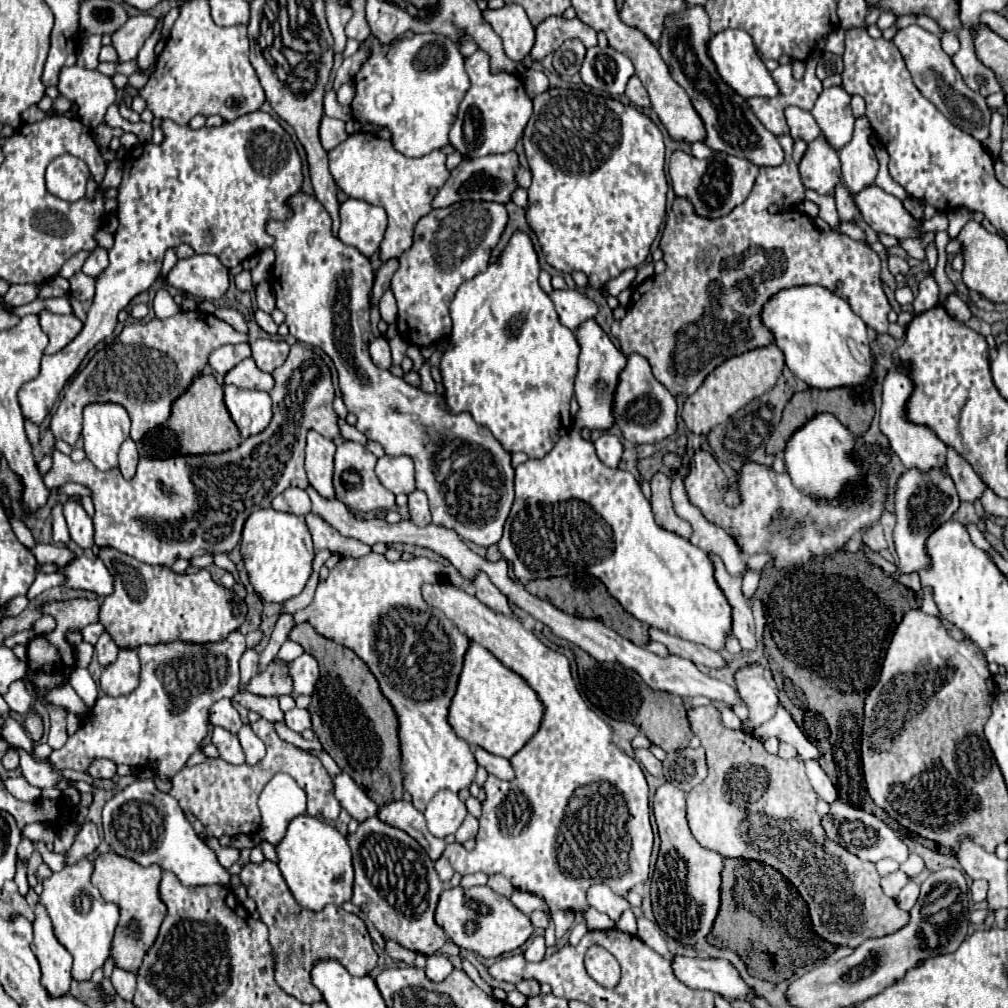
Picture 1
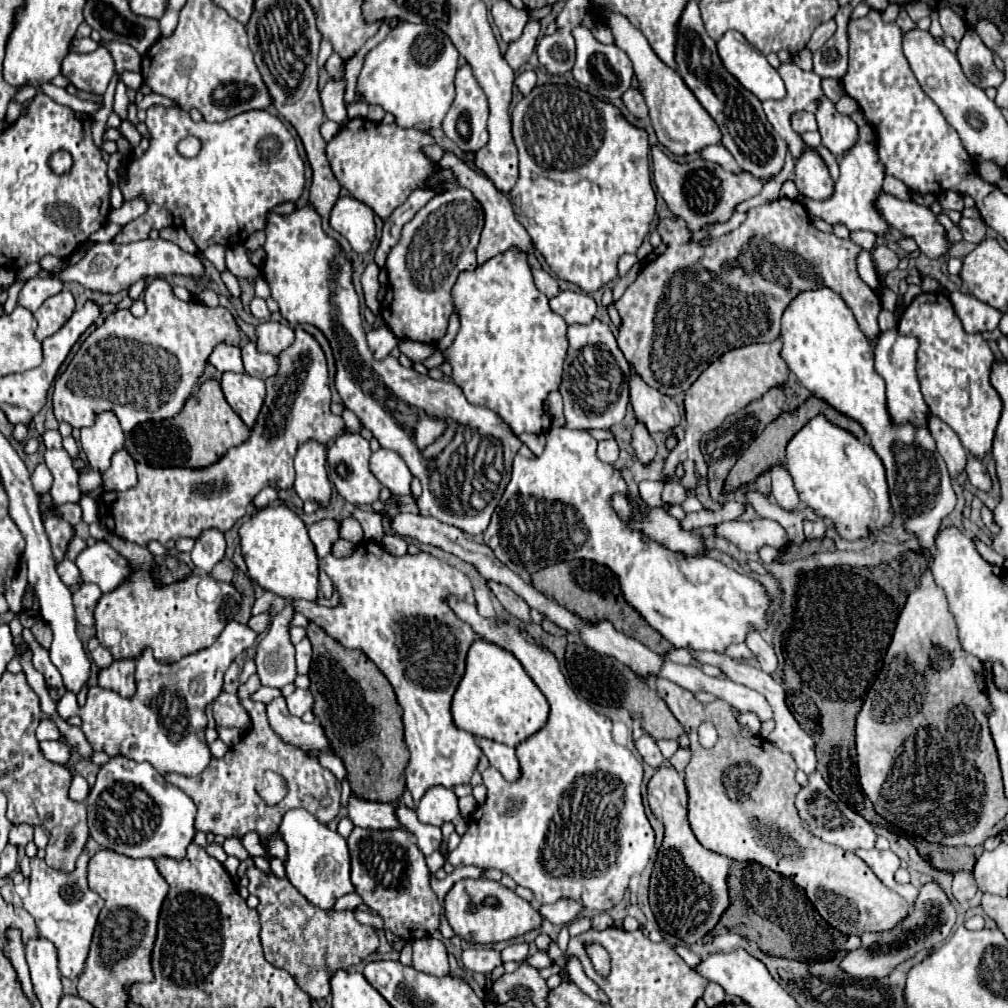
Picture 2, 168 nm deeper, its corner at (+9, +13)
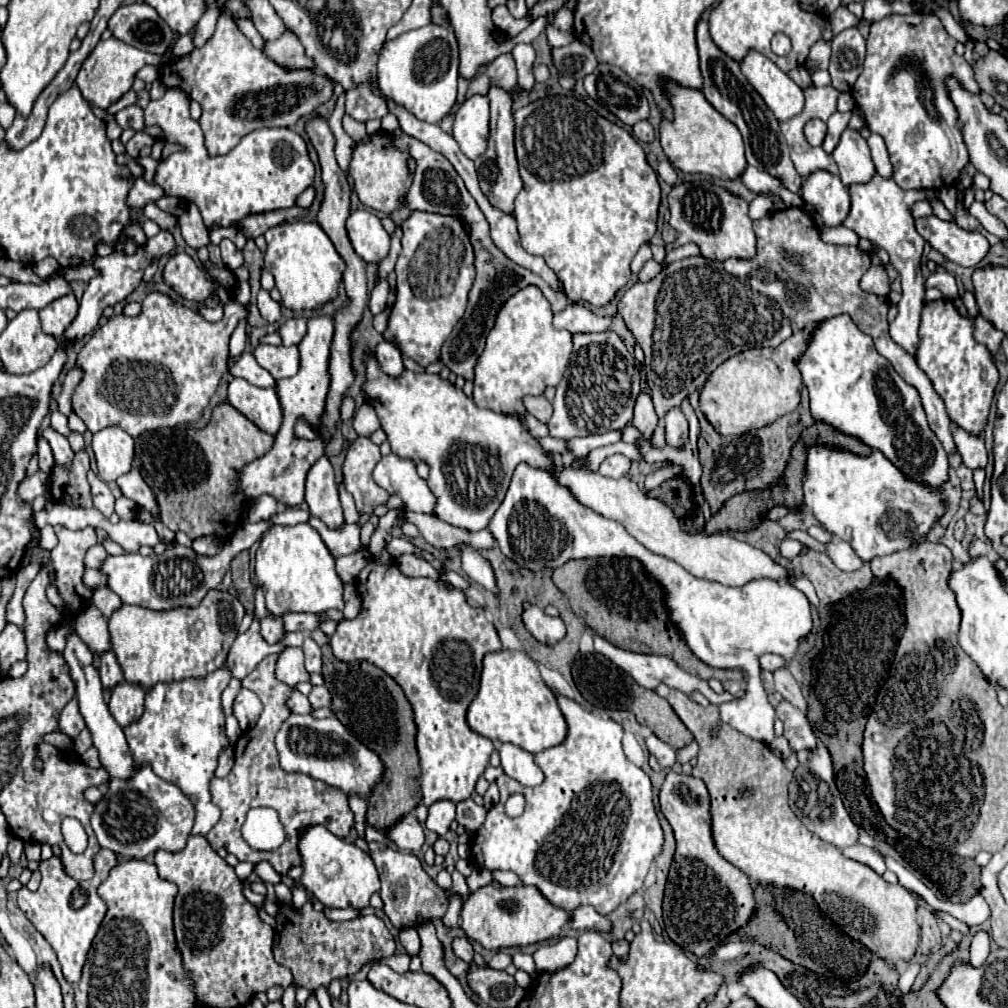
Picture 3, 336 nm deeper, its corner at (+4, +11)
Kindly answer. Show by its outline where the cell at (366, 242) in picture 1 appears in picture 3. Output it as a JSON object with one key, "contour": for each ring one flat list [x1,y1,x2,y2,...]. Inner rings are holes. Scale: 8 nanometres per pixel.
{"contour":[[353,211,347,219,347,233,355,253,365,263,381,263,389,253,389,233,371,211]]}

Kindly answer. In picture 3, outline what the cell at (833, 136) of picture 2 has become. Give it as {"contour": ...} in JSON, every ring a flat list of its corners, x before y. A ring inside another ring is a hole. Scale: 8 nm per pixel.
{"contour":[[853,129,843,131,841,141,833,151,833,159,839,167,839,177,845,187,867,183,877,173,867,141]]}

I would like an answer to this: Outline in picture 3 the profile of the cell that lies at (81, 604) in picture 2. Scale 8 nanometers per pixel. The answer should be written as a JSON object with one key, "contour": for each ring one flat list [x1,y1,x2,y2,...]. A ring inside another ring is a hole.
{"contour":[[103,587,103,589,95,589,93,605,95,605,97,609,101,609,101,611,103,611,105,619,109,619,109,617,111,617,111,613,123,605,123,601,121,601,121,599,119,599,119,595,115,595,111,589]]}

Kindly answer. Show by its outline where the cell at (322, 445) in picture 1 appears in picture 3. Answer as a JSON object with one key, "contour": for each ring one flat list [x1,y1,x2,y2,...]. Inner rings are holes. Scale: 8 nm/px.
{"contour":[[321,457,309,469,305,501,309,505,309,513,319,517,329,529,339,529,345,523,333,467,327,457]]}

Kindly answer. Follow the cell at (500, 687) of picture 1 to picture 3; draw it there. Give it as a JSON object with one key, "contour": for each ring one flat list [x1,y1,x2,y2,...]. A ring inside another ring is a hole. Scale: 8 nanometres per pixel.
{"contour":[[521,651,489,653,483,659,481,687,467,711,467,723,473,731,491,741,513,743,533,755,561,745,567,737,567,723,555,693,543,681,537,663]]}

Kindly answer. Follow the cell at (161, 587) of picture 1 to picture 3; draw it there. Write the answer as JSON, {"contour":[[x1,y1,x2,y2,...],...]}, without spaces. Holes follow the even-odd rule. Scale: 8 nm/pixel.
{"contour":[[209,591,197,609,149,611,137,605,123,605,111,615,109,633,125,681,151,689,151,685,157,683,205,677,207,673,221,669,233,641,237,639,243,613,245,609,239,599,227,591]]}

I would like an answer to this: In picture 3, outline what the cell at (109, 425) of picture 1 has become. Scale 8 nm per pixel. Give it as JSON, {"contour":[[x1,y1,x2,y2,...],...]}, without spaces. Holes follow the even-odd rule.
{"contour":[[107,427,93,435,93,451,99,477,109,483,133,467,135,441,123,429]]}

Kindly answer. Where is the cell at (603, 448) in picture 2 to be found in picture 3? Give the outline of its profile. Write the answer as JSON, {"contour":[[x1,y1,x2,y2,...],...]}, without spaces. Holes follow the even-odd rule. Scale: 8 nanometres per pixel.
{"contour":[[611,455,607,457,601,467,599,467,599,473,603,473,605,477,613,477,613,479,619,479,619,477,625,477,629,475,629,467,631,467,631,461,625,457,625,455]]}

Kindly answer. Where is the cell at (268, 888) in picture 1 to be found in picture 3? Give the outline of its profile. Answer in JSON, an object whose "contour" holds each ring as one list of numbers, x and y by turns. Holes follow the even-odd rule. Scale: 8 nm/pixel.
{"contour":[[311,901,303,907,303,913,285,907,285,911,281,911,277,917,273,937,275,961,293,973,299,987,309,991,315,991,319,985,329,987,329,983,337,977,355,975,365,963,393,955,395,947,397,943,393,935,377,915,359,915,351,921,335,923,329,921,321,911,315,911]]}

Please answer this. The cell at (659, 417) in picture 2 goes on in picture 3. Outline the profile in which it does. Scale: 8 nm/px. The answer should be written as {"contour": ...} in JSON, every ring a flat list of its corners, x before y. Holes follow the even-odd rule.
{"contour":[[679,407,669,409,669,413,665,415,665,437,667,437,667,445,675,449,683,449,689,441,687,419]]}

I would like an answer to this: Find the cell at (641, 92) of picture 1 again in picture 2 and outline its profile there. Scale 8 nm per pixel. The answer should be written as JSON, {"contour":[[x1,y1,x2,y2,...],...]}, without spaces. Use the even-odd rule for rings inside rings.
{"contour":[[632,85,630,91,626,91,626,95,622,95,622,101,626,103,628,111,634,115,634,117,646,117,648,115,648,107,646,107,646,101,642,97,642,93]]}

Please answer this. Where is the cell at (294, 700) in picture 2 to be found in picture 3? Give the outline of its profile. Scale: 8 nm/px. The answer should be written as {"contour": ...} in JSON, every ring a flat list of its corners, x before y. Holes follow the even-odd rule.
{"contour":[[313,687,313,691,309,693,309,701,311,701,313,709,329,707,331,705,331,693,327,687]]}

